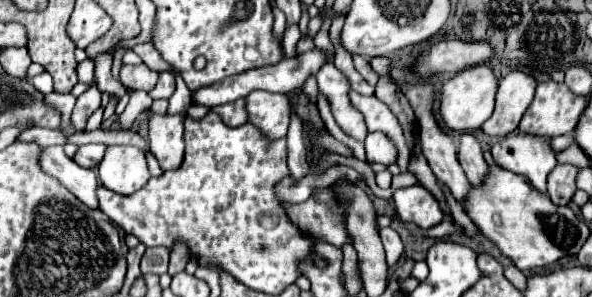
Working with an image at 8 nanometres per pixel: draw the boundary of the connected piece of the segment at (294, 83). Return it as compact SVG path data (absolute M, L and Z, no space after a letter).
M313 49L313 51L307 51L307 53L299 55L297 59L283 59L277 65L251 69L251 71L245 71L245 73L239 73L239 75L231 75L231 77L223 79L223 83L215 83L211 87L201 87L199 91L193 91L191 99L193 99L193 105L203 105L207 109L213 109L217 105L233 103L239 97L247 97L251 91L257 91L257 89L269 91L269 93L289 93L289 91L301 89L303 83L305 83L305 79L309 75L315 75L321 69L323 63L325 63L325 55L319 49Z

